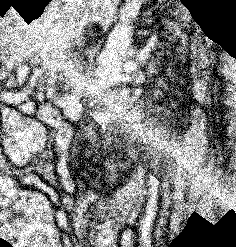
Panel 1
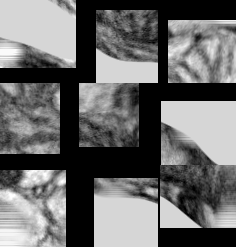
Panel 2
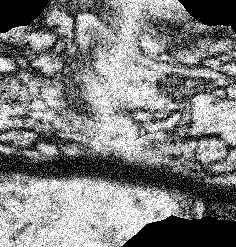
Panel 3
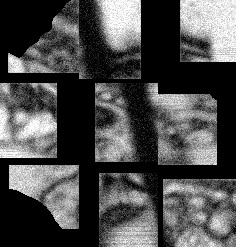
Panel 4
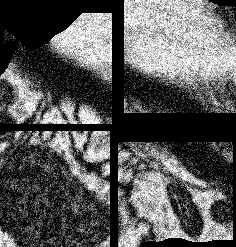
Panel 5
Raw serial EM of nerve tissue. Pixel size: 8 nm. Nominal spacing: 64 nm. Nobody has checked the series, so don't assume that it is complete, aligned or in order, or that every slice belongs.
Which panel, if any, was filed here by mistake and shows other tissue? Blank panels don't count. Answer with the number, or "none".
3

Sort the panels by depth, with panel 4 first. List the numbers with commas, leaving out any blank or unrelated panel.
4, 5, 2, 1

